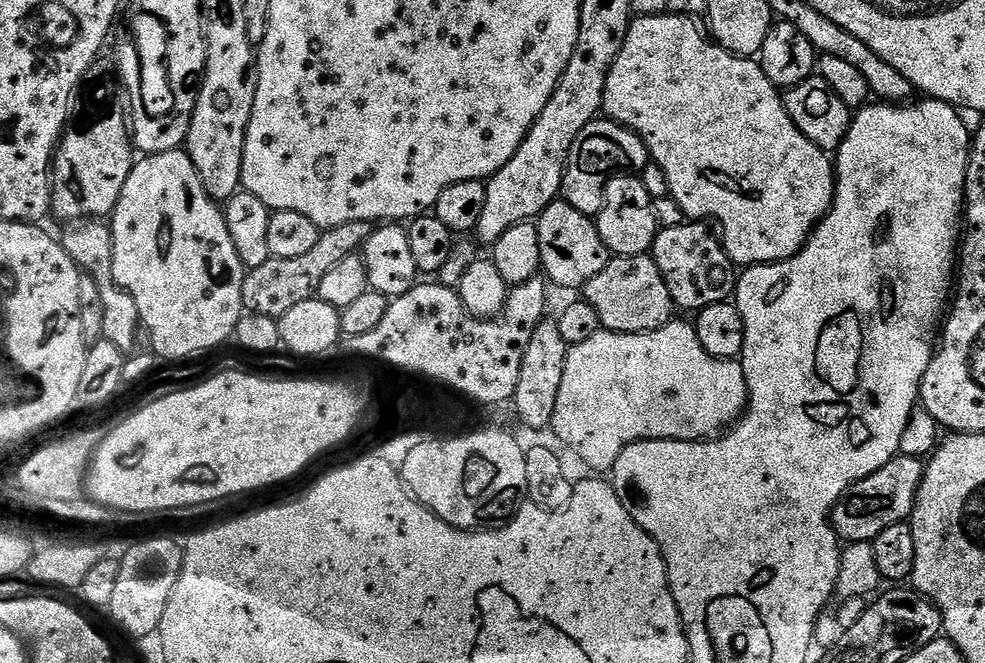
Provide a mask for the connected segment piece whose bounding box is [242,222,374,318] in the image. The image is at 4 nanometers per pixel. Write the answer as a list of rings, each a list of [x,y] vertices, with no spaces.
[[[346,222],[342,226],[334,226],[321,231],[318,243],[308,253],[298,258],[278,258],[262,262],[262,266],[247,269],[244,285],[242,286],[242,302],[251,314],[275,316],[286,314],[298,302],[306,302],[316,296],[322,278],[342,258],[357,255],[370,238],[374,230],[369,222]]]

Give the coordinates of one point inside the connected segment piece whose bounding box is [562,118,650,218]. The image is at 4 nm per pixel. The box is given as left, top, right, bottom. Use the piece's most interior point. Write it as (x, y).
(603, 150)

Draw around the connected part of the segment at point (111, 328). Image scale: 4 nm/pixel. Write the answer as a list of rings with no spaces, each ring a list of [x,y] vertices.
[[[103,219],[78,220],[67,225],[62,235],[66,254],[80,269],[81,273],[94,276],[98,282],[98,292],[102,294],[102,330],[103,339],[118,346],[118,350],[128,354],[136,344],[136,335],[141,335],[142,325],[138,306],[126,290],[122,290],[113,278],[114,250],[112,249],[112,229]]]

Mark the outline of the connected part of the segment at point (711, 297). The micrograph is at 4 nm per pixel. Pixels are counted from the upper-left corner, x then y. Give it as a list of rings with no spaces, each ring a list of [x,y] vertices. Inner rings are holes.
[[[683,222],[672,224],[669,228],[661,227],[656,233],[650,253],[652,261],[662,270],[662,278],[666,282],[666,290],[670,290],[670,298],[677,309],[685,308],[689,314],[695,314],[701,308],[722,304],[733,299],[738,279],[737,265],[726,254],[723,239],[715,231],[708,229],[704,222]]]

